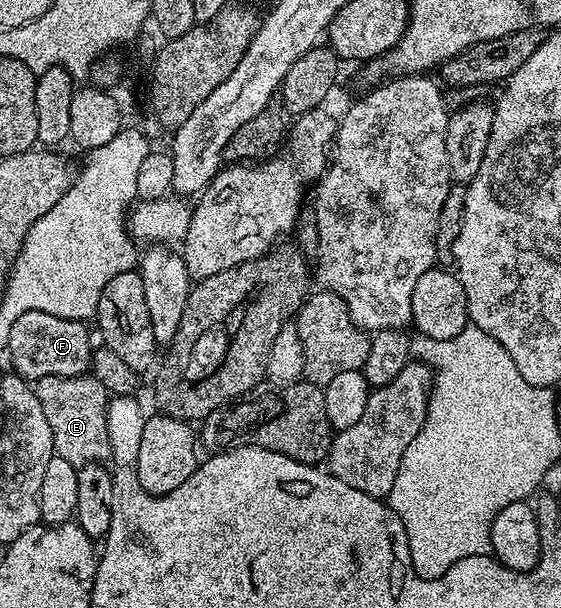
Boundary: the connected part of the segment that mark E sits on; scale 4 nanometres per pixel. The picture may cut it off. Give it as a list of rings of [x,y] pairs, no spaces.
[[[47,376],[35,381],[34,387],[42,405],[42,414],[46,414],[46,422],[50,426],[55,455],[66,458],[66,462],[76,469],[109,459],[110,434],[106,430],[106,410],[110,393],[96,376]]]

